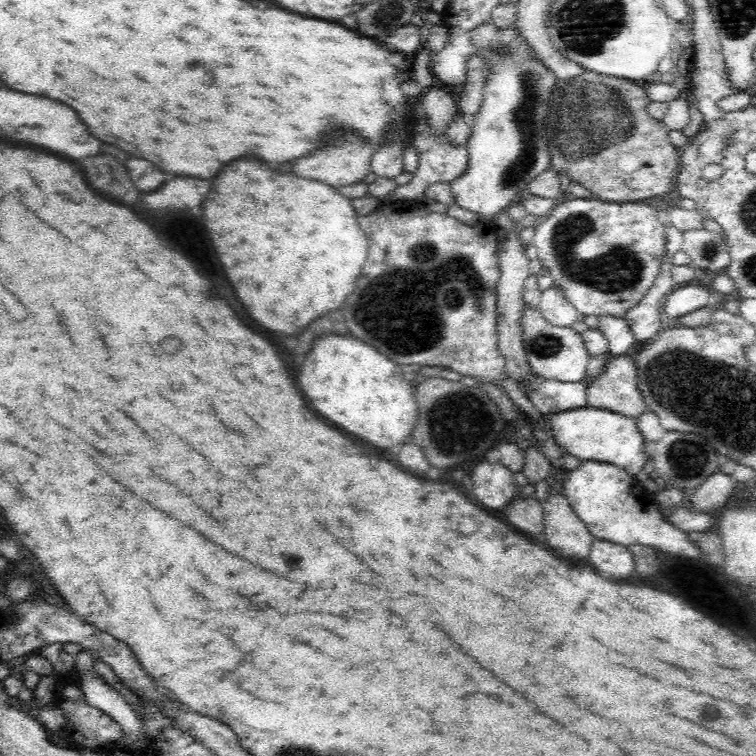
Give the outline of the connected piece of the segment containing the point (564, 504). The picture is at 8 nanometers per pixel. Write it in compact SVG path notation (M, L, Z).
M547 493L548 496L543 503L542 540L548 540L548 548L552 548L562 558L588 558L593 543L592 533L572 510L564 493Z

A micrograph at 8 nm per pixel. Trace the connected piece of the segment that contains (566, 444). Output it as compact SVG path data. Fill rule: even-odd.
M576 408L553 413L547 418L548 429L557 445L567 450L578 460L597 460L623 468L632 478L638 478L646 460L650 458L649 448L638 429L637 419L618 414L607 408Z

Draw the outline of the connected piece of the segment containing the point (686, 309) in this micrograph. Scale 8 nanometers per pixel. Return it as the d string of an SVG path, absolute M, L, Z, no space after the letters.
M686 285L667 296L664 313L668 319L680 319L685 314L713 305L712 294L706 288Z

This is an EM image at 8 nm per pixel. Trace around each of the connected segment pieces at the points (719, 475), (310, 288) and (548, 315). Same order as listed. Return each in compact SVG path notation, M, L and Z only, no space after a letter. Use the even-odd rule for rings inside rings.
M719 470L708 477L697 489L689 492L687 504L696 512L704 512L712 515L730 502L732 494L741 485L732 474L724 474Z
M240 158L222 168L204 200L204 224L238 300L248 316L274 334L298 336L316 318L342 308L354 292L367 261L368 243L350 198L316 180L280 174L254 158Z
M556 285L543 292L539 308L542 317L554 326L572 327L578 320L578 312L566 301L566 295Z

